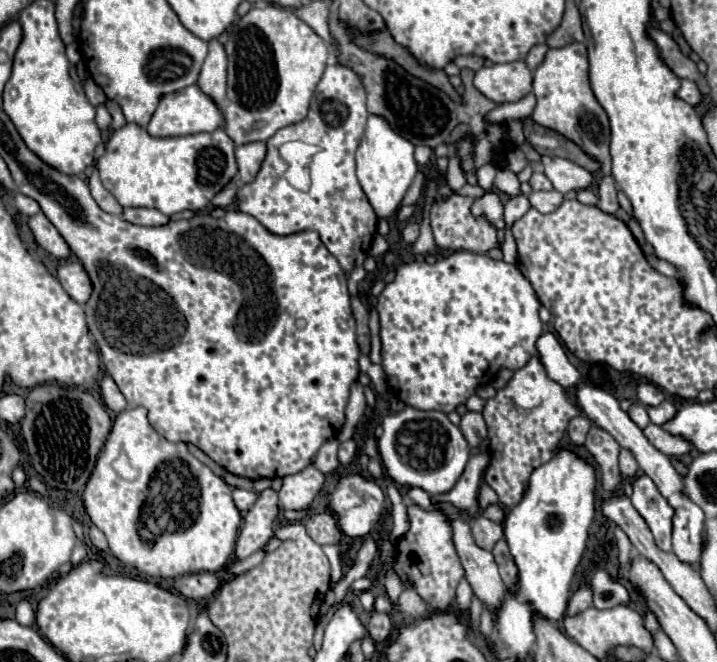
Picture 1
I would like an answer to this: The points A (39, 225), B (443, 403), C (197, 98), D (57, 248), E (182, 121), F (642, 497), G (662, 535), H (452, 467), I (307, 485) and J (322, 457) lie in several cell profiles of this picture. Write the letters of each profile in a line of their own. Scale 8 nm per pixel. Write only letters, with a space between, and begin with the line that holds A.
A D
B
C E
F G
H
I
J

